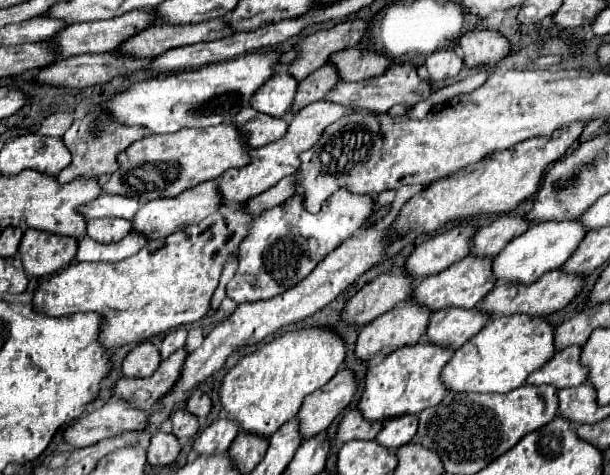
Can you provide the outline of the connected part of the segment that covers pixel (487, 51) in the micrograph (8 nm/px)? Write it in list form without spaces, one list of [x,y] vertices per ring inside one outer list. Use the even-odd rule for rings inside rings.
[[[473,30],[465,32],[459,38],[459,46],[463,50],[463,60],[467,68],[497,64],[509,54],[509,40],[495,30]]]

